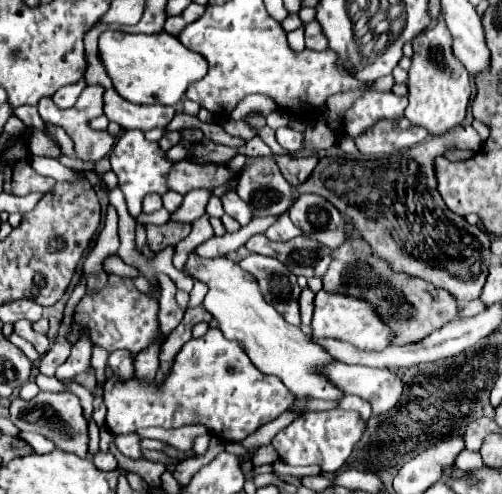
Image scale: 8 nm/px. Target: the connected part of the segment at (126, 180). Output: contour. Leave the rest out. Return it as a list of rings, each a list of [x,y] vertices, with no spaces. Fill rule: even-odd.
[[[129,130],[123,132],[121,138],[117,138],[109,156],[111,156],[111,170],[119,178],[119,188],[125,194],[127,210],[133,218],[137,218],[141,214],[141,200],[147,194],[157,192],[163,196],[167,192],[167,170],[171,170],[171,166],[175,162],[165,156],[165,152],[159,148],[159,144],[155,144],[155,142],[149,144],[141,132],[129,132]]]

